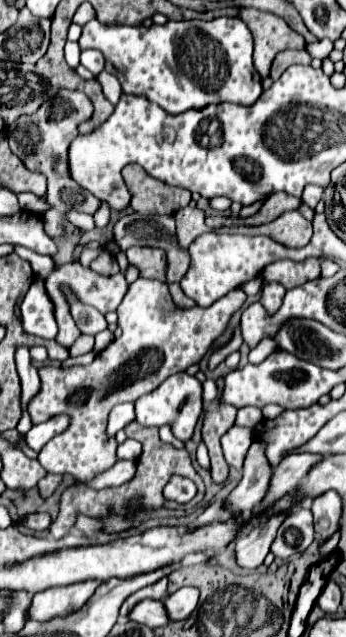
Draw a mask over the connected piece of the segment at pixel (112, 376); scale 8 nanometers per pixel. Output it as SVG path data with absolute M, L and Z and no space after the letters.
M139 277L117 307L119 327L123 331L121 337L103 349L91 365L69 369L45 365L39 369L41 391L29 403L33 423L43 423L59 413L71 417L71 427L65 433L55 435L39 451L39 463L47 473L71 473L79 481L89 483L99 473L111 469L118 461L118 443L115 437L106 433L109 411L117 403L137 401L137 397L155 391L169 375L183 373L187 367L199 363L227 331L233 313L237 313L245 301L245 291L235 289L207 309L179 309L169 295L167 283Z

